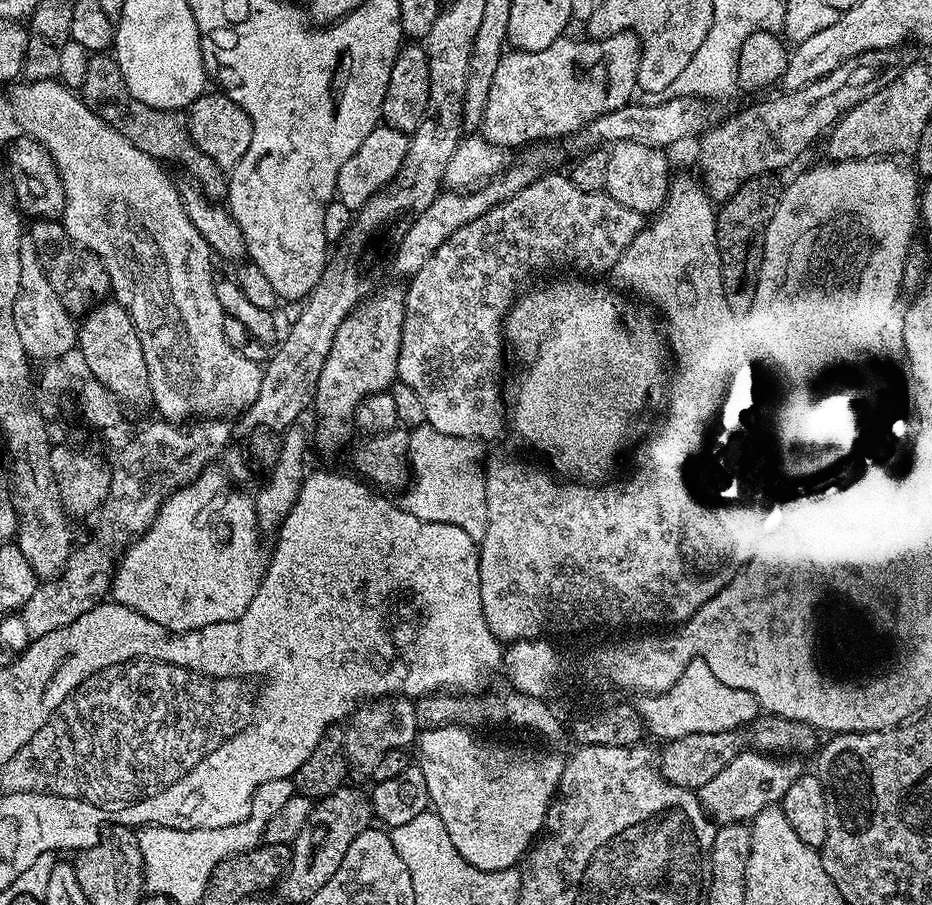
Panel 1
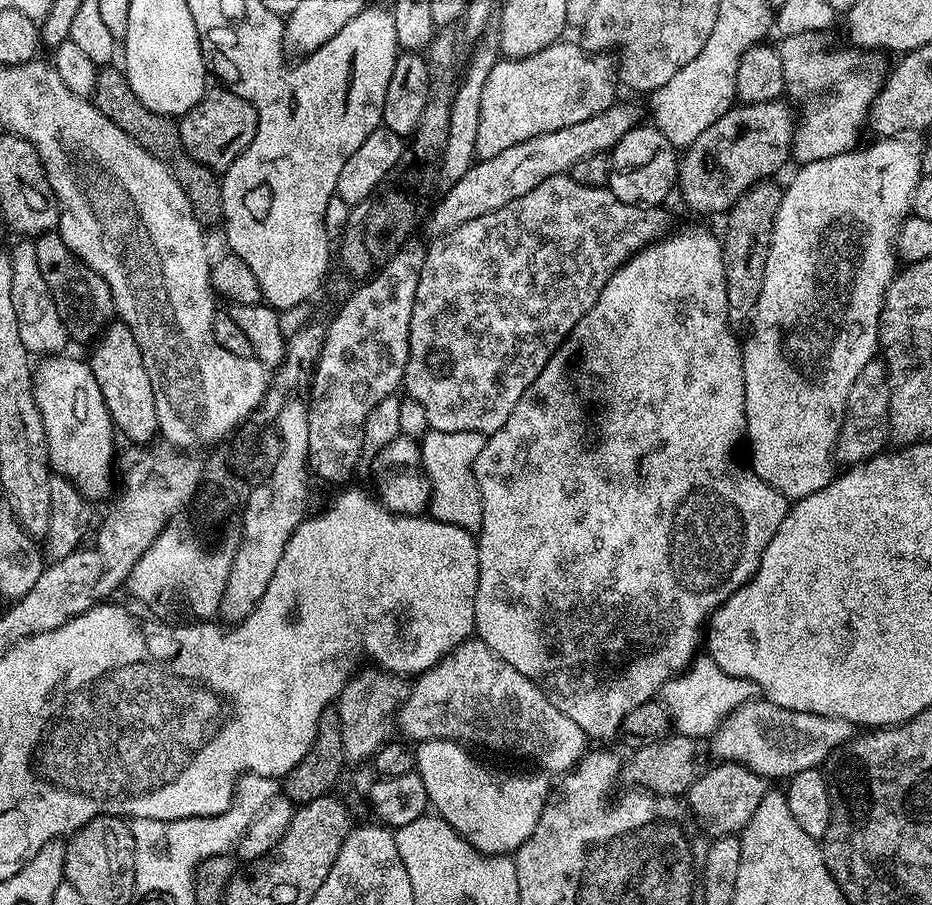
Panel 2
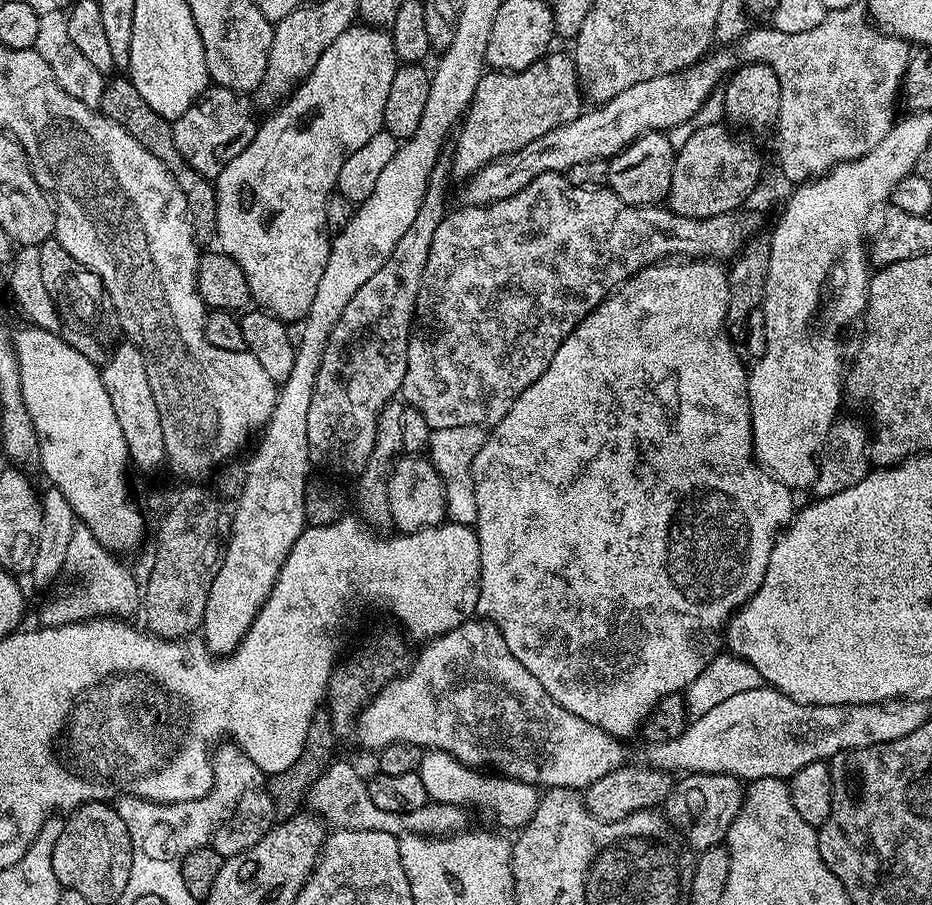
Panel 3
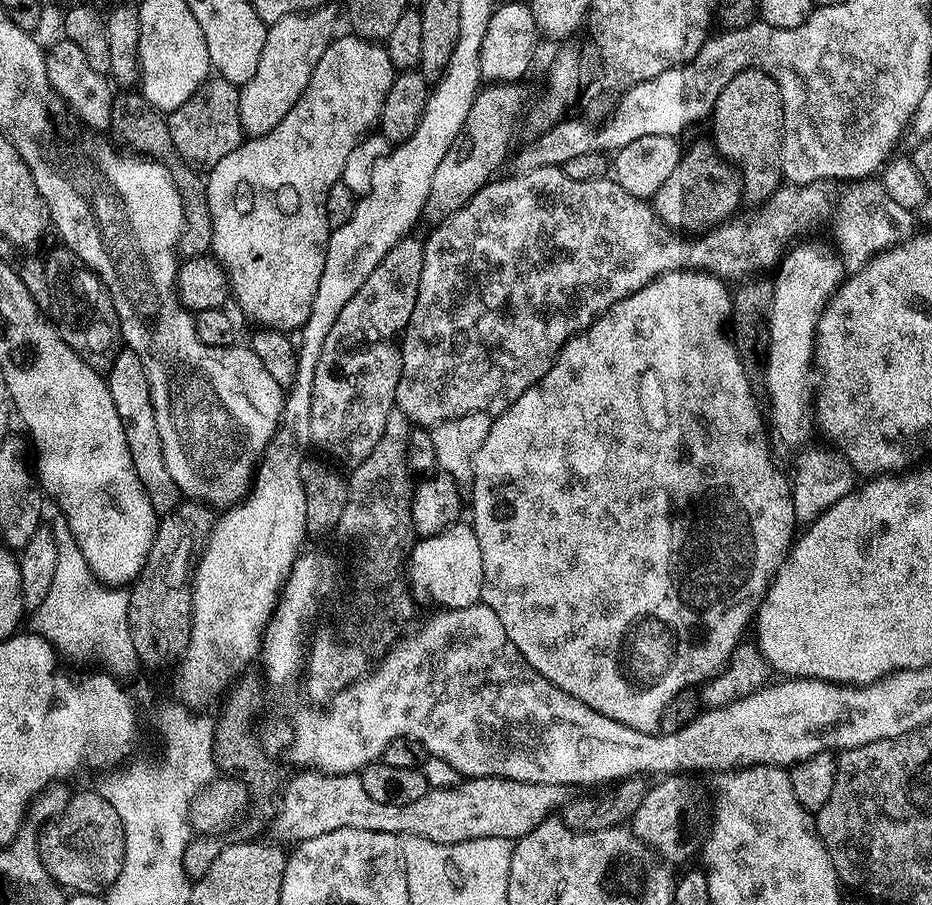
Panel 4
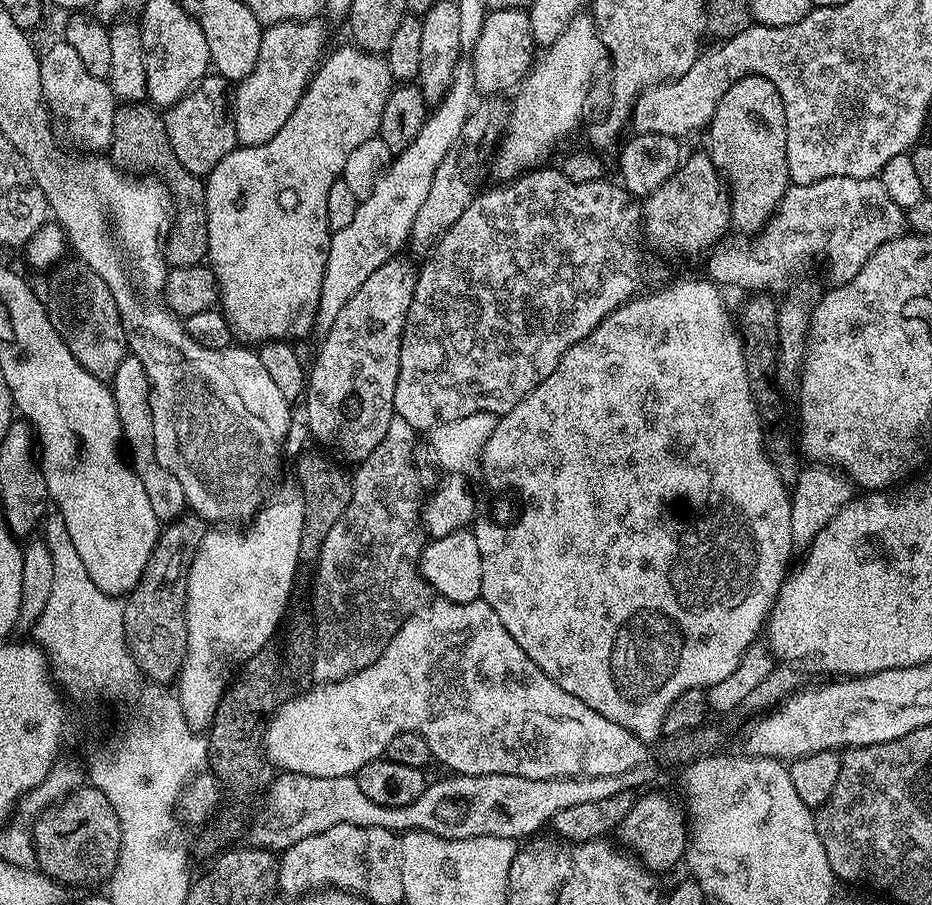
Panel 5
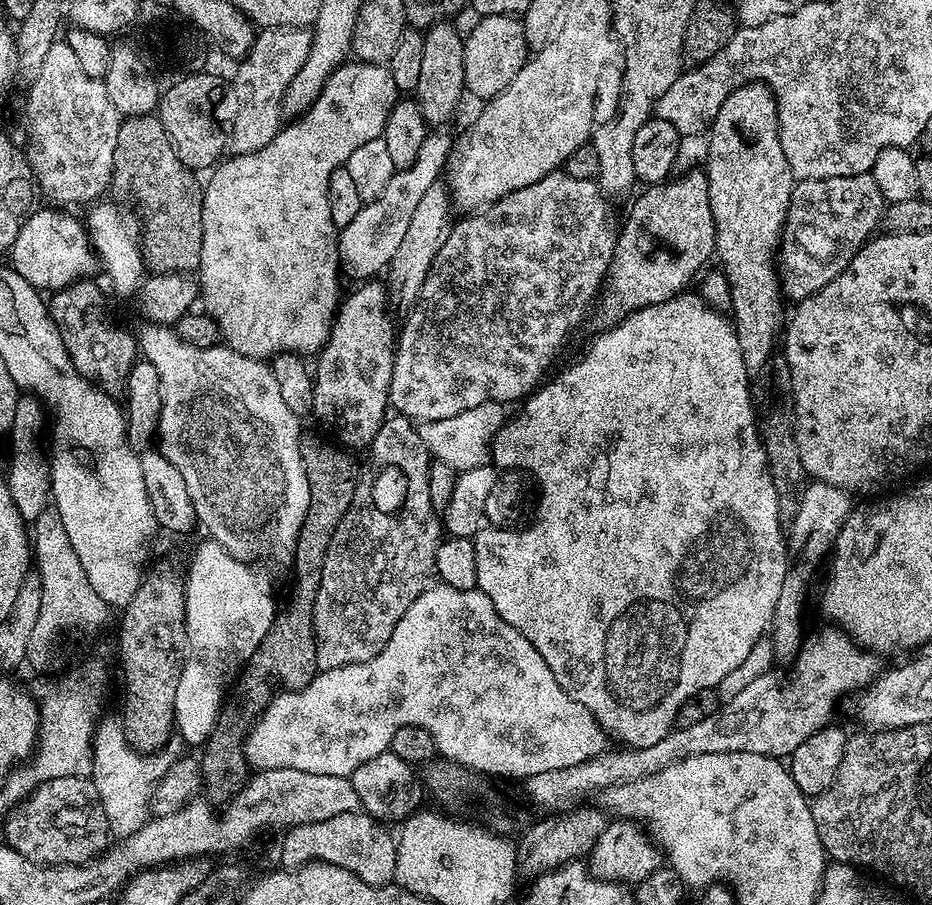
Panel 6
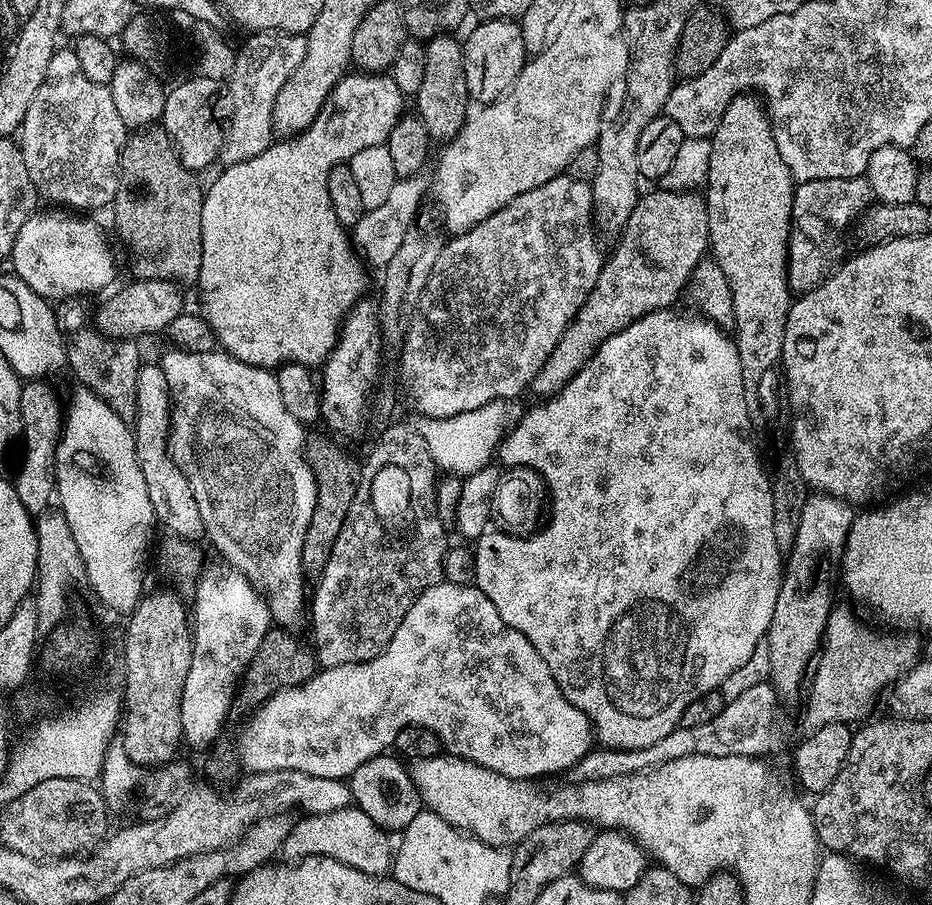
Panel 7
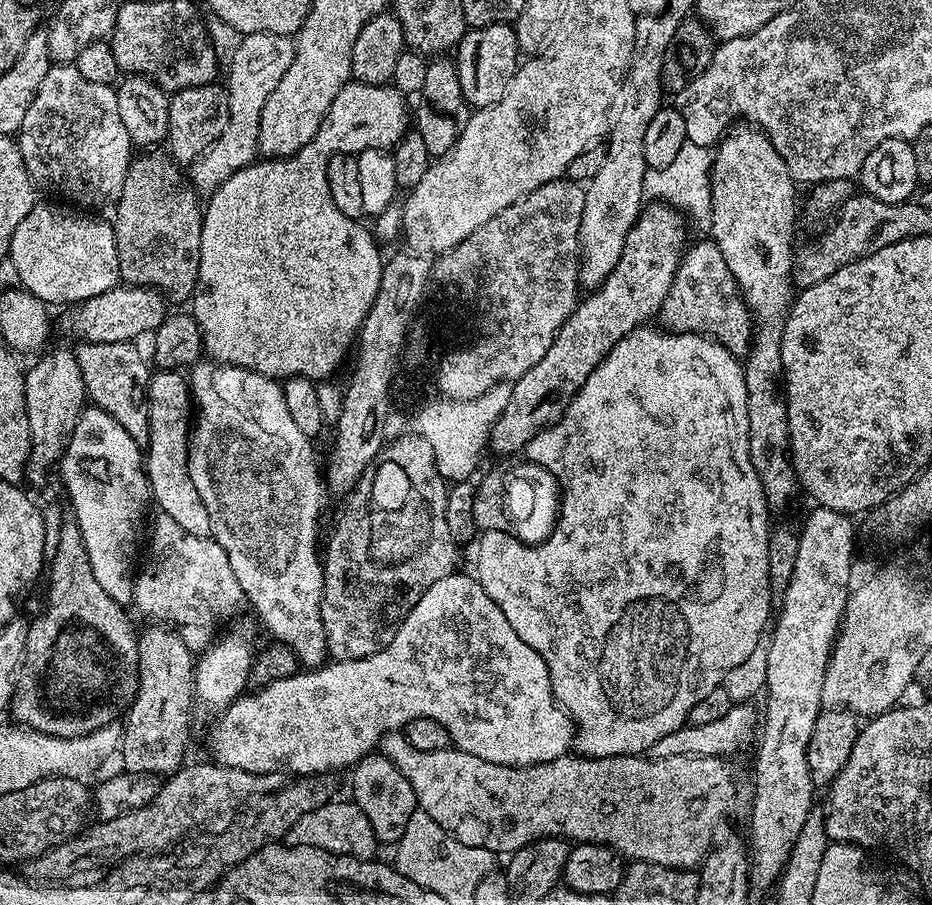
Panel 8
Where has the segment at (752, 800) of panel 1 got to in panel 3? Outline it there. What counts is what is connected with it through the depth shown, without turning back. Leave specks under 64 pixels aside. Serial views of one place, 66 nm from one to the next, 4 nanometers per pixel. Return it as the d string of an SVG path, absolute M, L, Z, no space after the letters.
M689 772L673 783L662 805L662 812L673 829L678 830L683 843L702 853L727 841L728 831L742 806L745 791L745 785L736 776Z

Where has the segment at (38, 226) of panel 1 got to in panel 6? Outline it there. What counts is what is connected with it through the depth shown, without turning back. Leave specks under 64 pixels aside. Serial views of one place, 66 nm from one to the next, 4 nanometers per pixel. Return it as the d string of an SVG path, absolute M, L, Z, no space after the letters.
M90 278L80 279L53 291L47 301L48 315L62 334L66 354L70 354L70 362L77 374L108 396L120 398L125 395L130 370L138 359L138 340L133 333L131 336L126 329L108 321L104 296L93 282Z

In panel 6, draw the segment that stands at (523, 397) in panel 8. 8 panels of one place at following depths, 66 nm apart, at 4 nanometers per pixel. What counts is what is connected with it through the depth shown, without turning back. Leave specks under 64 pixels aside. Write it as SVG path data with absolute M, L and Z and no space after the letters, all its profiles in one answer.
M687 171L675 178L665 180L663 184L653 184L643 190L645 192L633 202L624 225L619 225L616 249L608 267L602 295L595 301L594 311L590 316L590 320L593 320L600 330L607 330L616 324L621 324L630 313L637 312L639 308L658 306L681 295L687 289L684 287L692 279L695 281L701 275L705 267L703 264L708 259L713 259L716 251L714 214L710 206L708 178L703 171Z

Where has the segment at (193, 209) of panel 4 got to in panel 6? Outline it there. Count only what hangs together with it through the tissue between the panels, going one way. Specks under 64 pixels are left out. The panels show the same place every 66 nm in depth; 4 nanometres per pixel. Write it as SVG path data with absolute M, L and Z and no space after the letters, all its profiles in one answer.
M159 115L130 116L121 122L118 142L114 151L112 185L124 196L133 196L138 207L144 211L144 228L148 233L142 236L144 266L149 273L179 272L192 274L200 267L202 258L202 202L204 189L201 181L196 181L197 173L182 166Z

